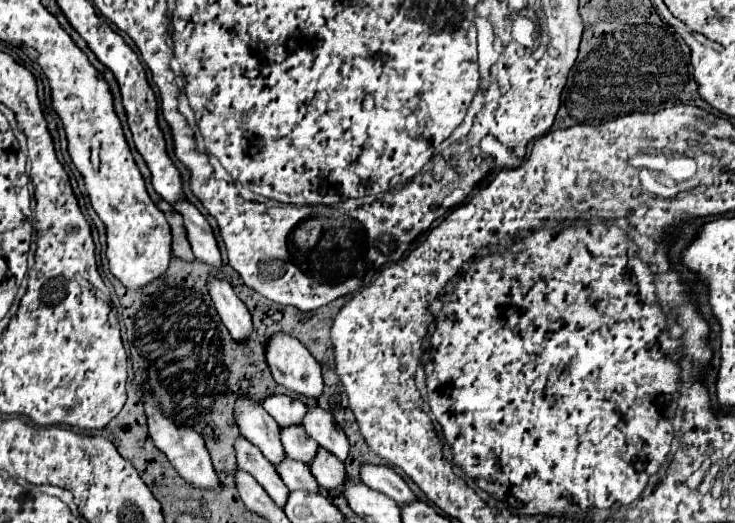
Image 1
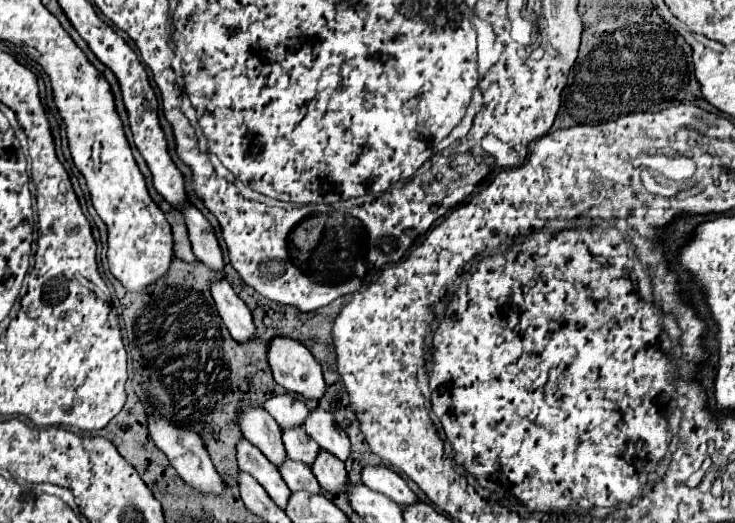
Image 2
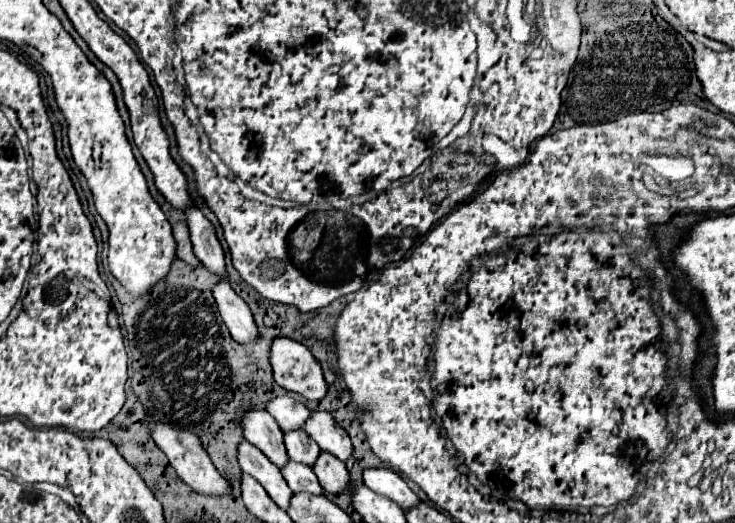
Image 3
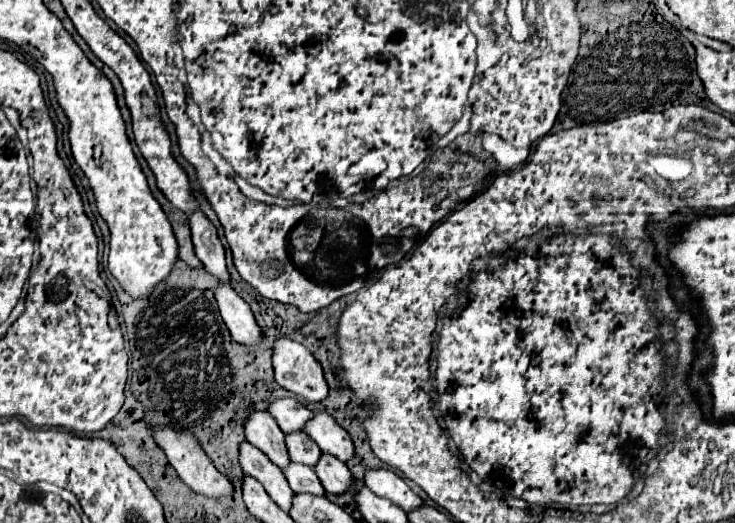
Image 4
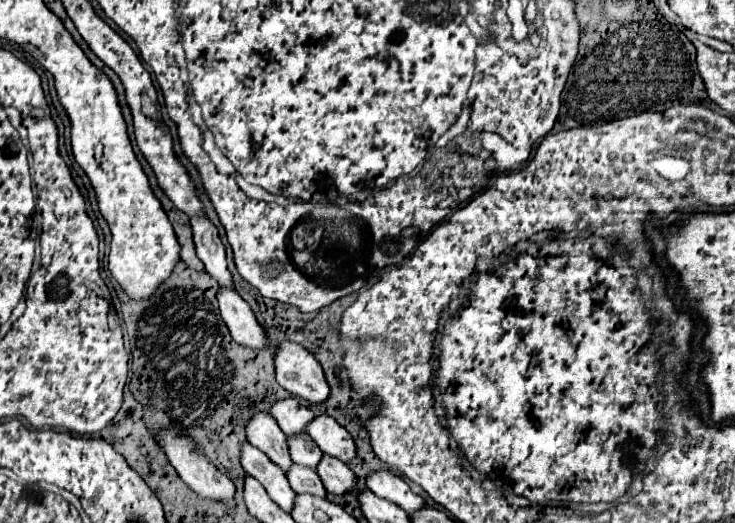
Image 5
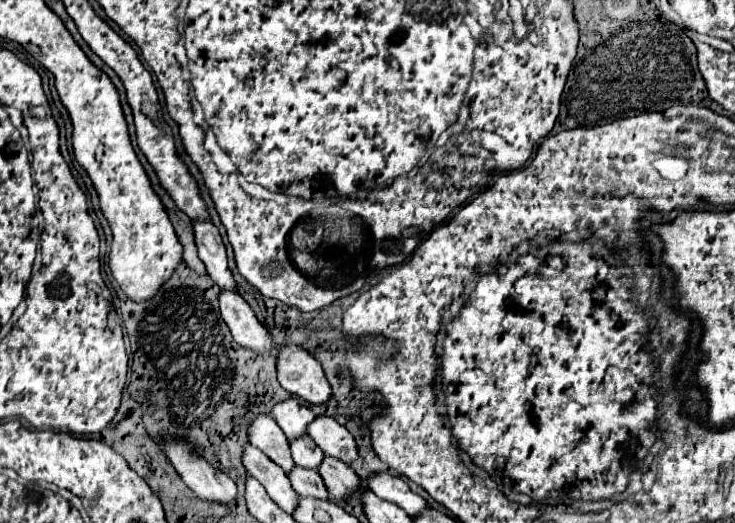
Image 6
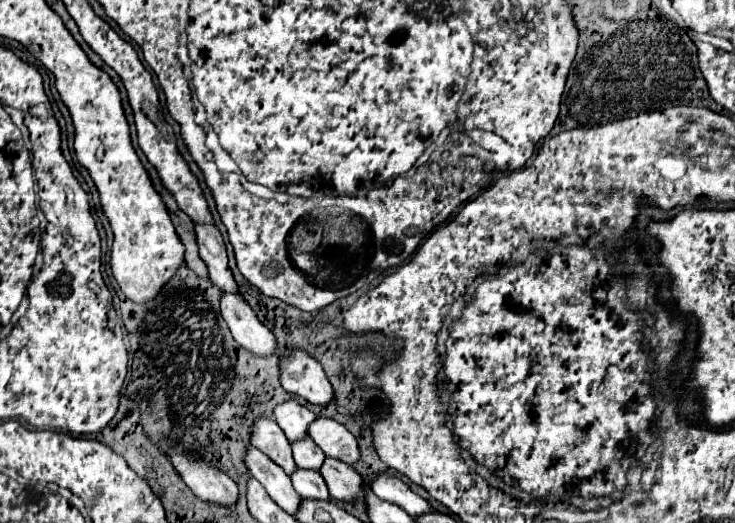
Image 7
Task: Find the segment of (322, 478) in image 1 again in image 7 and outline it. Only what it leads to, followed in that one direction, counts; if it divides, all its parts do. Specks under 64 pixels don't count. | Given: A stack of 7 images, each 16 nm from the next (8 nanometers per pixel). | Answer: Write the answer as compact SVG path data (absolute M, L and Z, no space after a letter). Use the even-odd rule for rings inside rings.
M326 458L320 474L324 476L330 496L344 502L344 504L352 504L354 498L364 494L364 480L358 472L354 472L352 466L342 464L340 460L332 460Z

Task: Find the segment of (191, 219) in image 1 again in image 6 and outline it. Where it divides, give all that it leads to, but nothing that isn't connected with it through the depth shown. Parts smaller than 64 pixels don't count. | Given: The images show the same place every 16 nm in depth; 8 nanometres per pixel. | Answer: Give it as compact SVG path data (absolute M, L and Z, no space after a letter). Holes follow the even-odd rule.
M196 222L194 224L194 234L196 234L196 246L198 246L198 256L208 268L208 276L218 284L220 290L234 290L236 284L232 278L232 272L228 270L228 258L226 258L226 246L222 242L222 236L218 228L212 222Z

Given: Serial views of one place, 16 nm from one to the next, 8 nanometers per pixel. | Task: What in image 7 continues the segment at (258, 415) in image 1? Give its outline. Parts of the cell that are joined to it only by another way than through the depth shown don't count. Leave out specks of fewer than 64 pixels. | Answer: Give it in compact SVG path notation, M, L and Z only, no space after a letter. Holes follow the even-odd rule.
M260 418L252 426L252 446L262 450L270 460L284 468L286 474L296 472L296 462L292 460L292 444L284 440L284 432L276 428L272 418Z

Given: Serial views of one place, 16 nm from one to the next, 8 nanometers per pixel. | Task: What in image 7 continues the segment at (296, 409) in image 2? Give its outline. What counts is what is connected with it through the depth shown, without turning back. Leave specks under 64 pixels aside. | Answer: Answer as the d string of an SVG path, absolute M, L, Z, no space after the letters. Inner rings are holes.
M288 400L288 402L282 402L274 408L274 420L284 430L286 438L290 442L296 442L306 436L306 430L316 420L316 414L310 412L308 408L300 406L298 402Z

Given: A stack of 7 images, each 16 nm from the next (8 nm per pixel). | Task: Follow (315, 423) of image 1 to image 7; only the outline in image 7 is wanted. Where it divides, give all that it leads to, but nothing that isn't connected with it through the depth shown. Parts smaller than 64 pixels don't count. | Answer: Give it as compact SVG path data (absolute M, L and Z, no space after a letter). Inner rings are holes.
M316 418L314 424L308 428L308 436L330 458L336 458L350 466L356 464L356 460L360 460L360 448L356 438L336 420Z

